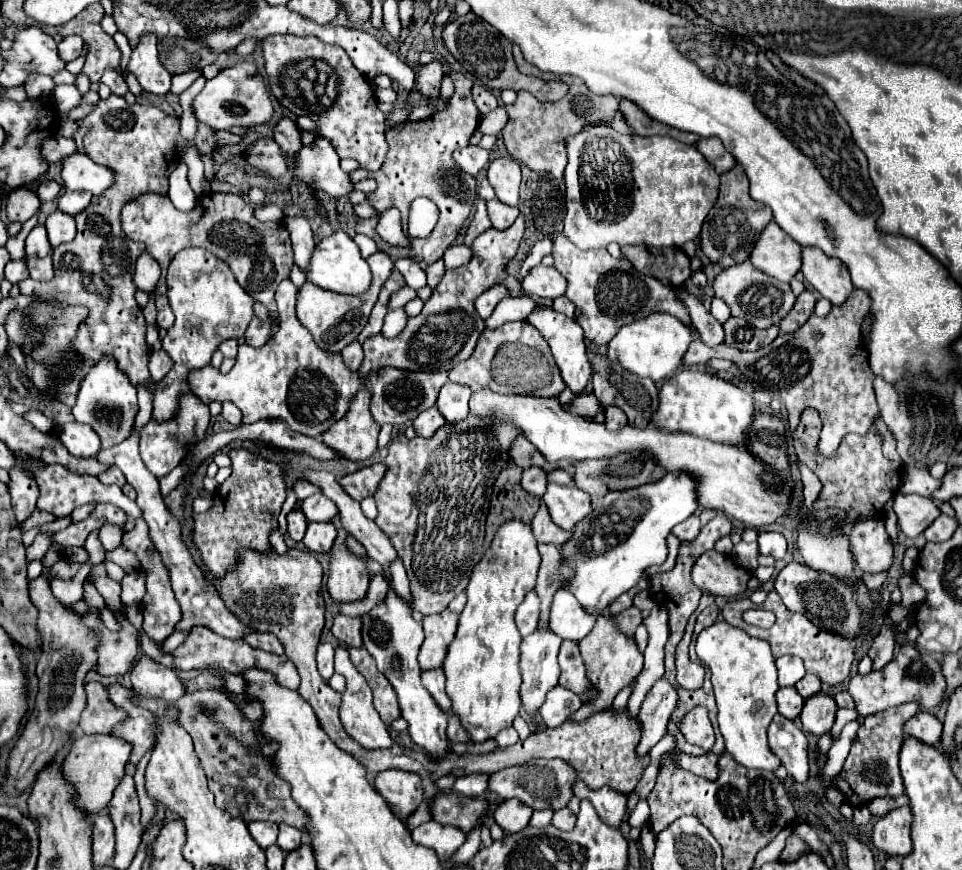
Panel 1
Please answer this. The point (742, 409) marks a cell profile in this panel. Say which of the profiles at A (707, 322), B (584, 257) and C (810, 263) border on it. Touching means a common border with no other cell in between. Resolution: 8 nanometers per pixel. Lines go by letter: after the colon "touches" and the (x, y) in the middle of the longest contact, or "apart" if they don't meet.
A: apart
B: apart
C: apart

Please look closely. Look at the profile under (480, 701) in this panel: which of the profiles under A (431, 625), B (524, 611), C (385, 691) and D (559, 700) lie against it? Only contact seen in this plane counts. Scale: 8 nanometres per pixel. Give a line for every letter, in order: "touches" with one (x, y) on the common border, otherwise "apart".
A: touches (451, 641)
B: touches (515, 611)
C: apart
D: apart

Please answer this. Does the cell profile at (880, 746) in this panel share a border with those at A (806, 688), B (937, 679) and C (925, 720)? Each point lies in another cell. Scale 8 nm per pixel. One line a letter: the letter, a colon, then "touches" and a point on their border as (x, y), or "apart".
A: apart
B: touches (895, 706)
C: touches (907, 721)

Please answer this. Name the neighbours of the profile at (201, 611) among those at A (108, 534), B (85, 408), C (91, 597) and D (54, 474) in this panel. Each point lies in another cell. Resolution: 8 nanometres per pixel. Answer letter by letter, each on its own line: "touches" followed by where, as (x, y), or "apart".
A: apart
B: touches (119, 443)
C: apart
D: touches (138, 508)

